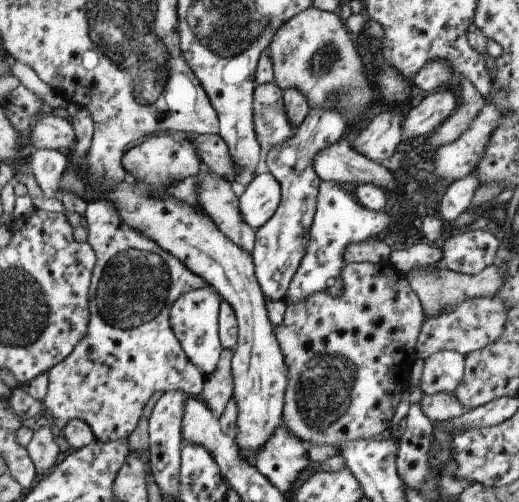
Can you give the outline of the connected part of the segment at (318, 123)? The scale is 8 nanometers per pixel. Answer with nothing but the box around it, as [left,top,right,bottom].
[249,107,348,301]

